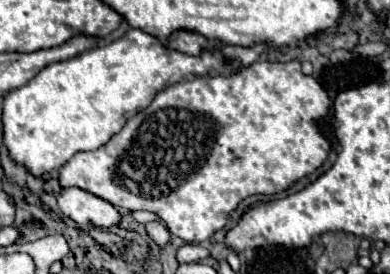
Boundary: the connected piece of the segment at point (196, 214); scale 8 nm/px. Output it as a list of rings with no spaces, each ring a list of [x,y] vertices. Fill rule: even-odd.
[[[257,61],[249,67],[243,67],[235,73],[227,73],[227,75],[205,75],[205,77],[195,77],[195,79],[185,79],[181,83],[175,83],[167,89],[163,89],[155,99],[153,103],[139,111],[135,117],[131,117],[125,127],[107,143],[103,145],[101,149],[97,151],[81,151],[81,153],[75,153],[59,171],[59,181],[63,187],[79,187],[83,191],[89,191],[109,203],[113,203],[115,207],[125,207],[129,211],[135,211],[135,209],[145,209],[145,211],[151,211],[155,213],[157,217],[161,217],[167,225],[167,229],[181,237],[183,241],[187,243],[201,243],[205,239],[209,239],[217,229],[221,229],[225,223],[227,223],[227,217],[229,213],[237,207],[239,199],[245,199],[249,195],[257,195],[257,193],[265,193],[265,195],[271,195],[271,193],[279,193],[283,189],[287,189],[291,183],[295,183],[297,179],[313,173],[329,155],[331,151],[331,143],[325,135],[325,121],[329,117],[329,109],[331,109],[331,101],[325,93],[325,89],[313,79],[313,77],[307,77],[303,75],[301,71],[301,63],[299,61],[289,61],[289,63],[281,63],[281,61]]]

